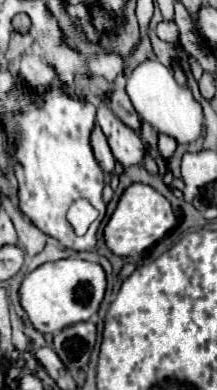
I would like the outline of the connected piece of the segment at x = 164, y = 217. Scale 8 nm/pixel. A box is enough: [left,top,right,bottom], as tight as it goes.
[105,184,177,262]

